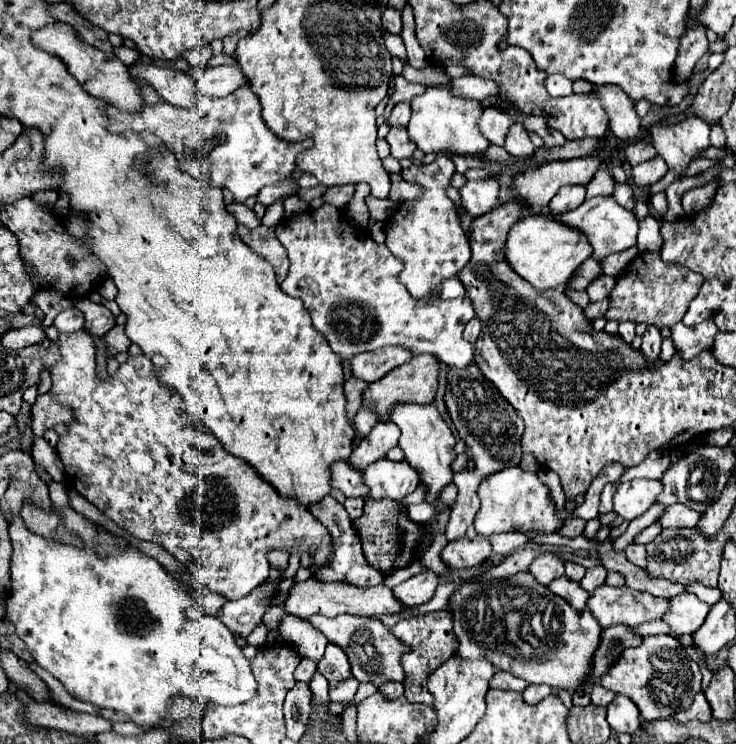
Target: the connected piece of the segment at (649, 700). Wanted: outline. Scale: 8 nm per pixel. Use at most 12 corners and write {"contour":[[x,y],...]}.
{"contour":[[646,635],[600,683],[646,721],[668,719],[702,689],[674,637]]}

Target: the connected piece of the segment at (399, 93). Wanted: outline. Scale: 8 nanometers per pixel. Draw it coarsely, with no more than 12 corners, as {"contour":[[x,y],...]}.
{"contour":[[402,73],[394,77],[394,95],[384,109],[388,123],[398,101],[410,101],[424,91],[424,85],[406,81]]}

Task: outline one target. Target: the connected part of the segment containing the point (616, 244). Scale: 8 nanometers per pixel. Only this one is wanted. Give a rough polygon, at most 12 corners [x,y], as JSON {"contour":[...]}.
{"contour":[[612,197],[550,215],[580,229],[596,259],[636,245],[638,219]]}

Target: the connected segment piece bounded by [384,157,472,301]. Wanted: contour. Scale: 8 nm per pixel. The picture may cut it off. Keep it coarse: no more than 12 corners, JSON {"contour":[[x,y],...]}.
{"contour":[[450,157],[410,165],[424,195],[384,225],[400,283],[430,301],[472,253],[444,195]]}

